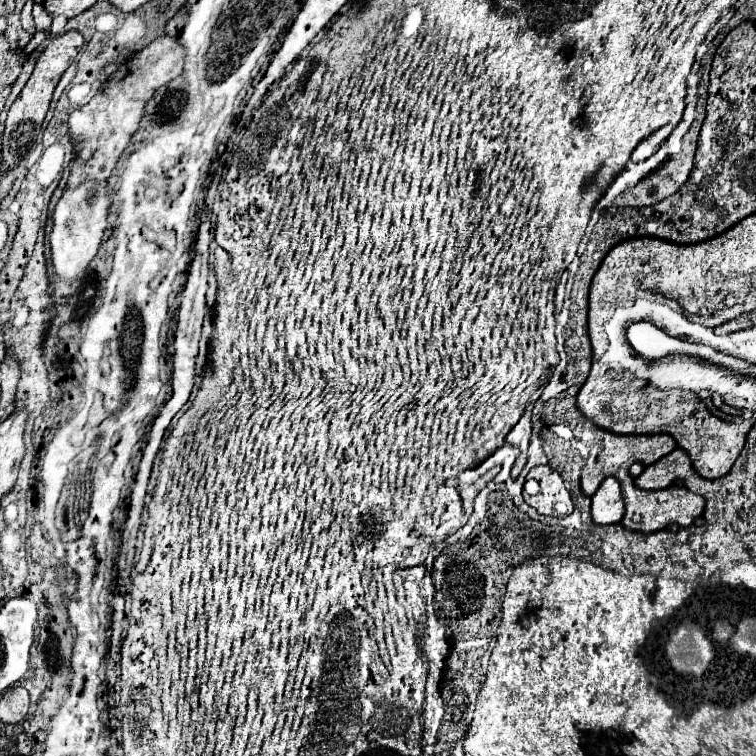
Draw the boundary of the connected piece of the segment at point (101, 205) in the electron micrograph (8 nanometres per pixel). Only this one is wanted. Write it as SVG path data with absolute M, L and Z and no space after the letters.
M87 182L75 190L65 190L55 212L53 212L53 230L49 236L51 256L55 272L61 280L71 282L75 276L83 274L99 250L103 230L107 228L107 208L109 200L105 196L105 182L95 184Z

